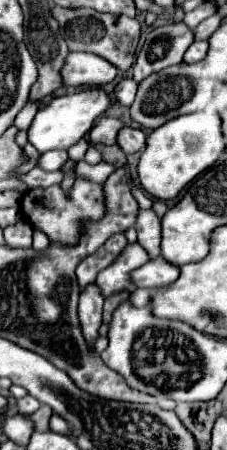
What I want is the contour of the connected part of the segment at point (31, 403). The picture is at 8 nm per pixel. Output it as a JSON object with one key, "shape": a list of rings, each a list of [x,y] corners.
{"shape":[[[28,394],[28,396],[20,398],[20,400],[16,400],[16,406],[18,406],[20,414],[34,414],[34,410],[40,408],[40,402]]]}

